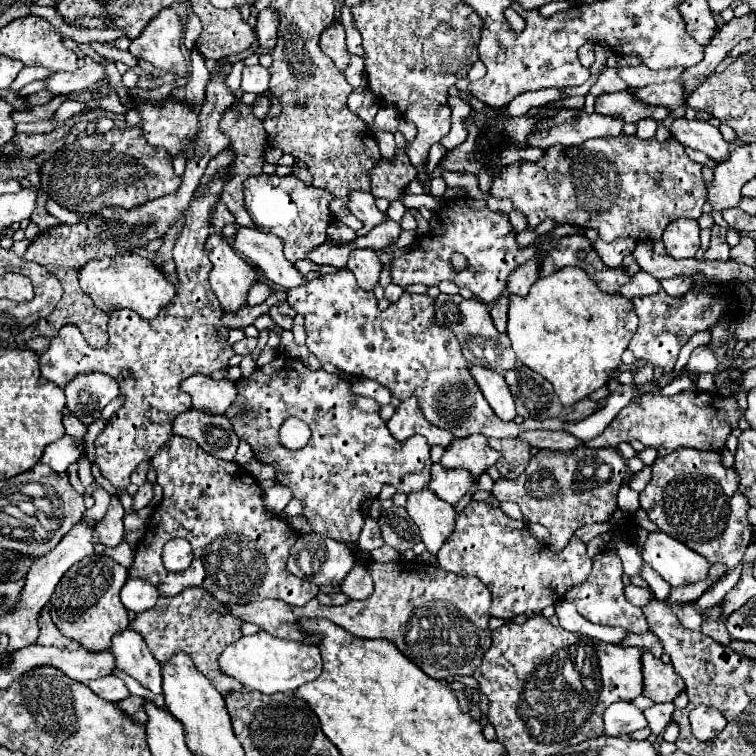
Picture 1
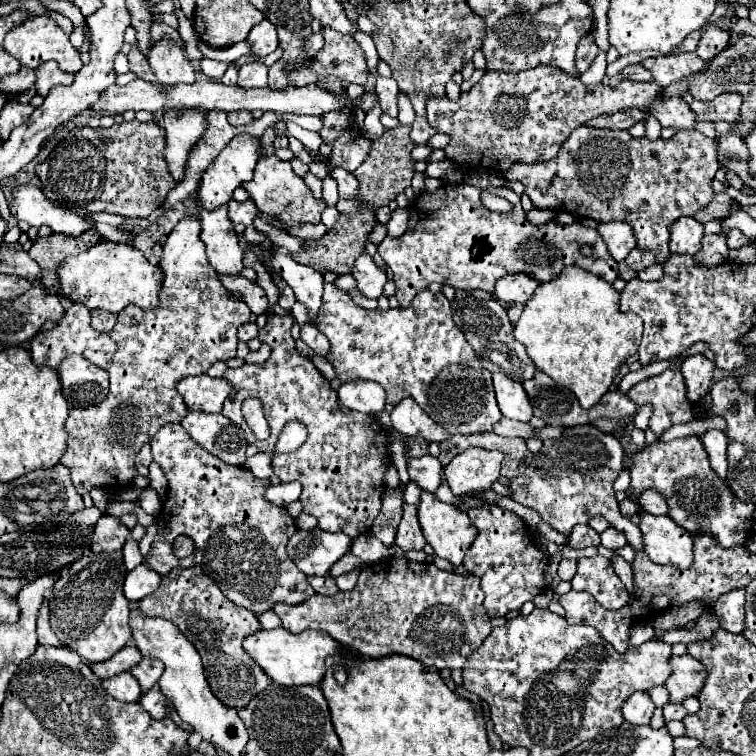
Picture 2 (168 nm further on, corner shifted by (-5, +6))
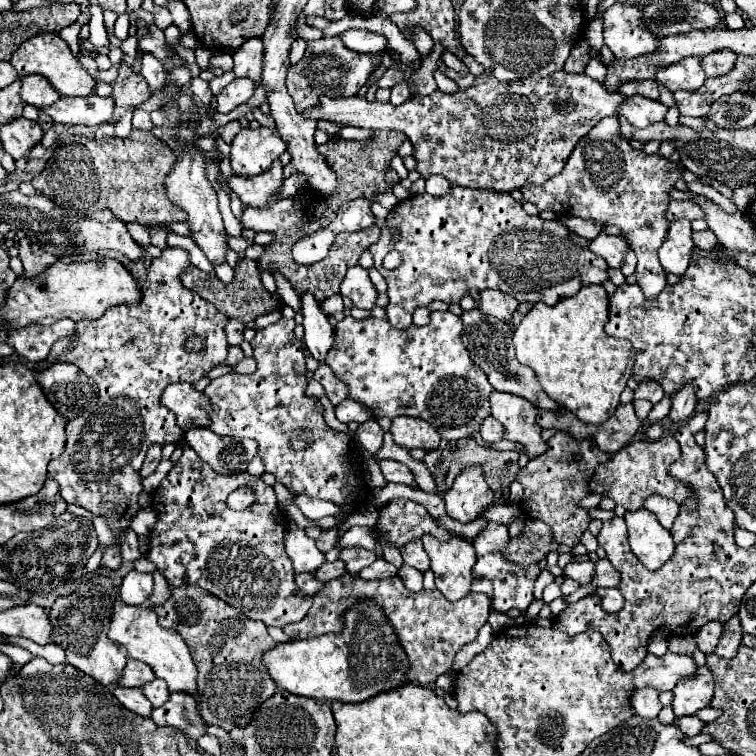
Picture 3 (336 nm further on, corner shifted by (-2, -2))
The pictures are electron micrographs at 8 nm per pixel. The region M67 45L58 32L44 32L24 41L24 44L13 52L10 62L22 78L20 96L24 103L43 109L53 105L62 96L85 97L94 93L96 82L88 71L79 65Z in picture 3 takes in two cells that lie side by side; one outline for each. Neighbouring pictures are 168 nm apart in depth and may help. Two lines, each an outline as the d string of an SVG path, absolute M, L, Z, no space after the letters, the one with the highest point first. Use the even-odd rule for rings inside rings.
M58 32L39 33L24 41L24 44L13 52L10 60L11 66L15 68L20 78L33 74L42 75L62 96L88 96L90 93L94 93L96 82L94 82L88 71L79 65L70 47L67 45Z
M38 74L26 75L22 78L20 96L24 103L29 103L37 109L53 105L58 98L62 97L45 77Z

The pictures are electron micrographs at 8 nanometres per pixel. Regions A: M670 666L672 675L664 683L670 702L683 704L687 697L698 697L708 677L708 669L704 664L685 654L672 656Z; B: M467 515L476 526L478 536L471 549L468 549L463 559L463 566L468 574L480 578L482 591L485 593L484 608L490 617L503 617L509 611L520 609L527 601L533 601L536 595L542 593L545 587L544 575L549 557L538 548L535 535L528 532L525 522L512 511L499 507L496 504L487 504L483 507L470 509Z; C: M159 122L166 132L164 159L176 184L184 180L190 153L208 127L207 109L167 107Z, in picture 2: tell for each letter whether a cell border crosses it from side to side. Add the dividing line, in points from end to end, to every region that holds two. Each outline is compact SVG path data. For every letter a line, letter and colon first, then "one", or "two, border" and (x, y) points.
A: one
B: one
C: one

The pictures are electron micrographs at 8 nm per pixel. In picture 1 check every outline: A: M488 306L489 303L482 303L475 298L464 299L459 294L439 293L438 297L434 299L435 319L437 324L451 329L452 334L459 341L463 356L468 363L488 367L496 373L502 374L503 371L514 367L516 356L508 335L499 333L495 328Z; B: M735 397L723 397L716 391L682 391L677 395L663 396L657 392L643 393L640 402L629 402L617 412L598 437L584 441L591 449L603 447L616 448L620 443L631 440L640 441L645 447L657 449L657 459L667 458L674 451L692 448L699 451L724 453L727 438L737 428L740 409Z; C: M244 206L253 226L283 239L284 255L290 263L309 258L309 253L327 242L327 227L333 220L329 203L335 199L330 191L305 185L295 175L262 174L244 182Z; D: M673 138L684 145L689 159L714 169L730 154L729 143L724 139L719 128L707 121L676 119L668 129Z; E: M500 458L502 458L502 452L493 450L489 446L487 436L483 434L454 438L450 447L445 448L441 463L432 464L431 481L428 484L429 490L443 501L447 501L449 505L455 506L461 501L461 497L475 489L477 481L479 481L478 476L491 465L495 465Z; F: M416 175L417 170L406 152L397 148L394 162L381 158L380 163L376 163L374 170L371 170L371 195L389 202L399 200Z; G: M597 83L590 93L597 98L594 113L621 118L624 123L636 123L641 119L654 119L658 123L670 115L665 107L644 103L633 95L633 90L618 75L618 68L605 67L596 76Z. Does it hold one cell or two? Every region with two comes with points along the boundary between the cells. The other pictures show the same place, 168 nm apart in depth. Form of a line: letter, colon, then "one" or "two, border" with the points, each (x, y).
A: one
B: one
C: one
D: two, border (684, 146), (702, 151), (717, 163)
E: two, border (439, 463), (446, 468), (461, 467), (477, 476)
F: one
G: two, border (628, 89), (607, 92), (596, 97)

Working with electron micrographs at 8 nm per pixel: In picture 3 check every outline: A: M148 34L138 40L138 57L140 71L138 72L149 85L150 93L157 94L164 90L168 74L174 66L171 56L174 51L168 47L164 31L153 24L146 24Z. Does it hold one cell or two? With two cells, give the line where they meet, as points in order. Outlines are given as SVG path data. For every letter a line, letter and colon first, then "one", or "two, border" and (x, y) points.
A: two, border (138, 49), (149, 51), (161, 62), (168, 73)

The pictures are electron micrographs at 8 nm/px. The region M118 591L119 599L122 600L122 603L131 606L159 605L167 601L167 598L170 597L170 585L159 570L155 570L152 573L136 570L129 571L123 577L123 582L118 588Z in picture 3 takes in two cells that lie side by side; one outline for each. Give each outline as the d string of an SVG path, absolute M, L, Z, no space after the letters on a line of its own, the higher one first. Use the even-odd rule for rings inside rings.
M129 571L118 588L119 599L131 606L147 605L154 591L154 580L149 572Z
M159 570L153 571L151 575L154 580L154 591L151 597L149 597L147 605L159 605L167 601L167 598L170 597L170 585Z

